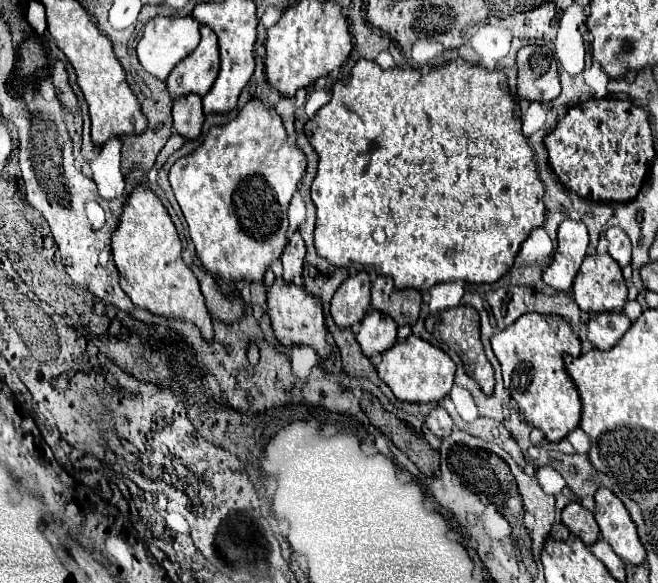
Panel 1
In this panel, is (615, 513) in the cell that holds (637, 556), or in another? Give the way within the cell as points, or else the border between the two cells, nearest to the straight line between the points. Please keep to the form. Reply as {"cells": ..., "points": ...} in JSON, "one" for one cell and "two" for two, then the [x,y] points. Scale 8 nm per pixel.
{"cells":"one","points":[[630,534]]}

